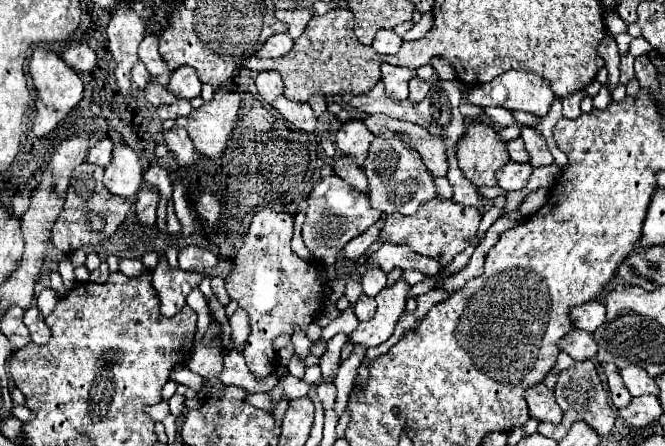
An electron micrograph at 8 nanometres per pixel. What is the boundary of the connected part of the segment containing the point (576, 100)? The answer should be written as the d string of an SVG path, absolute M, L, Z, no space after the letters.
M575 91L573 95L569 95L569 99L563 99L563 117L569 117L569 119L575 119L581 115L581 99L585 97L587 93L585 91Z

